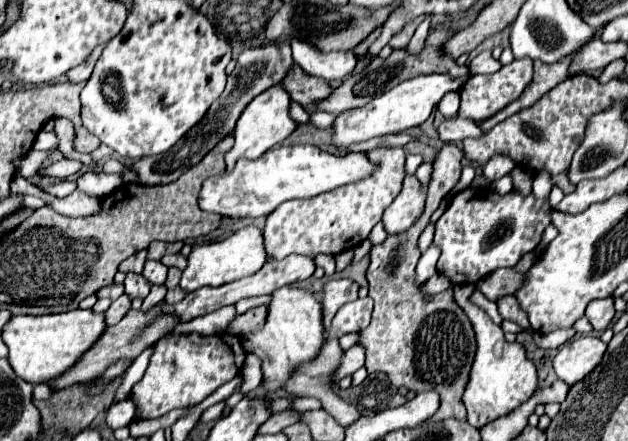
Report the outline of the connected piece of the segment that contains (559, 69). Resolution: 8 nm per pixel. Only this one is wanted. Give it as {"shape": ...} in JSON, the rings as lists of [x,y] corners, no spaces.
{"shape":[[[580,49],[552,65],[546,65],[546,63],[536,63],[534,61],[534,71],[536,71],[536,77],[532,79],[532,83],[528,85],[528,91],[524,91],[524,95],[520,95],[520,99],[516,99],[516,103],[510,103],[508,107],[504,107],[504,111],[500,111],[500,115],[494,115],[492,119],[486,119],[482,121],[480,125],[484,129],[492,129],[496,123],[504,121],[506,117],[514,115],[516,111],[524,109],[524,107],[530,107],[536,99],[540,99],[540,95],[544,95],[546,91],[550,91],[552,87],[556,87],[558,83],[562,83],[564,79],[568,79],[570,75],[570,65],[574,61],[574,57],[580,53]]]}

